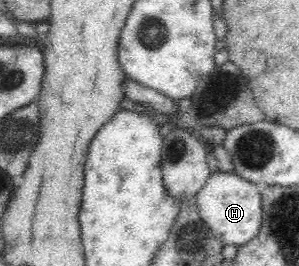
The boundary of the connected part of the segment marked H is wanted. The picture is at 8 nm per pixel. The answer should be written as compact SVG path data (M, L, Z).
M214 171L195 199L199 216L223 244L241 246L258 233L262 221L261 193L255 183L246 181L236 172Z

